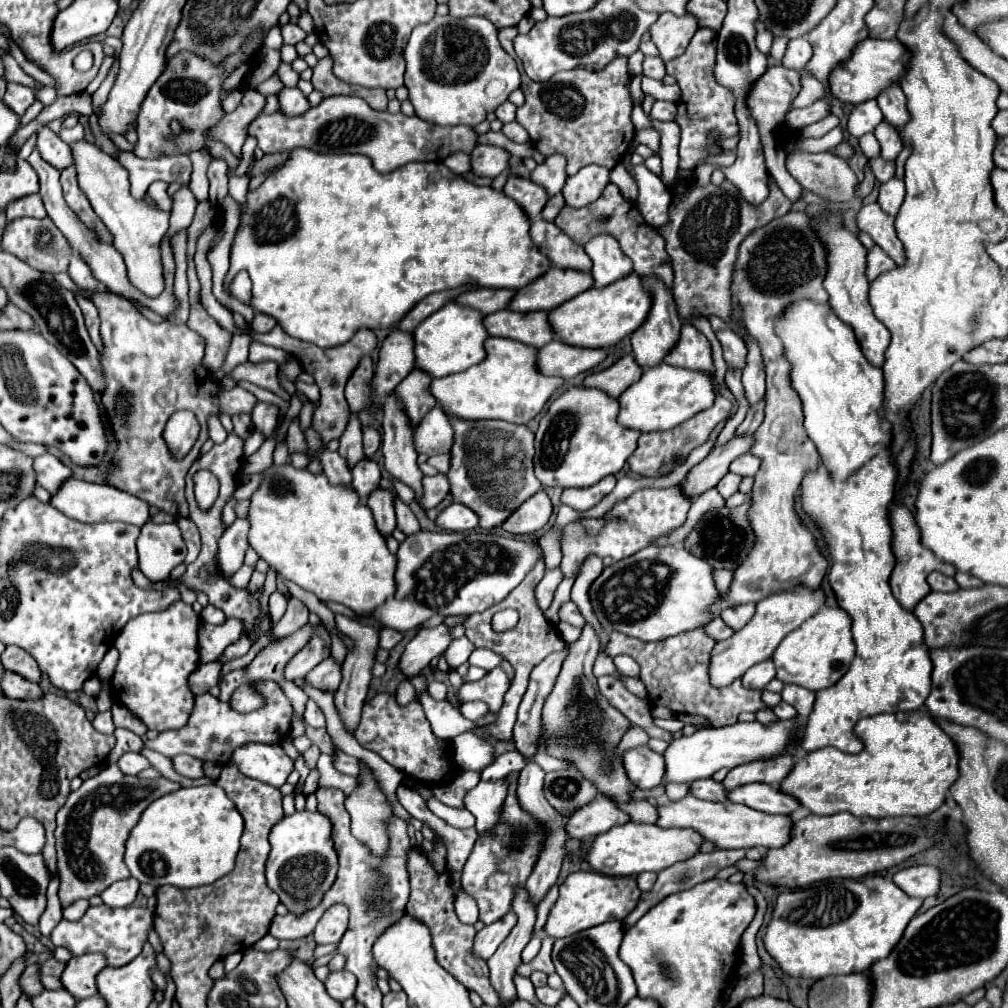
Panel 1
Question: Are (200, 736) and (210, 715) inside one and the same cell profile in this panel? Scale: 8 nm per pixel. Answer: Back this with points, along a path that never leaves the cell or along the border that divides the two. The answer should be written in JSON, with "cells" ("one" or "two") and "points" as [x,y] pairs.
{"cells":"one","points":[[208,728]]}

